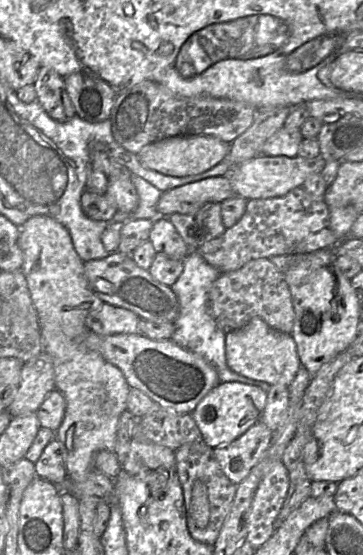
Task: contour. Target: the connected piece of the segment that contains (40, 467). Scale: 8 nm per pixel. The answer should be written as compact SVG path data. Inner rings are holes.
M56 438L46 445L34 465L39 478L50 481L58 487L65 482L66 469L62 445Z

